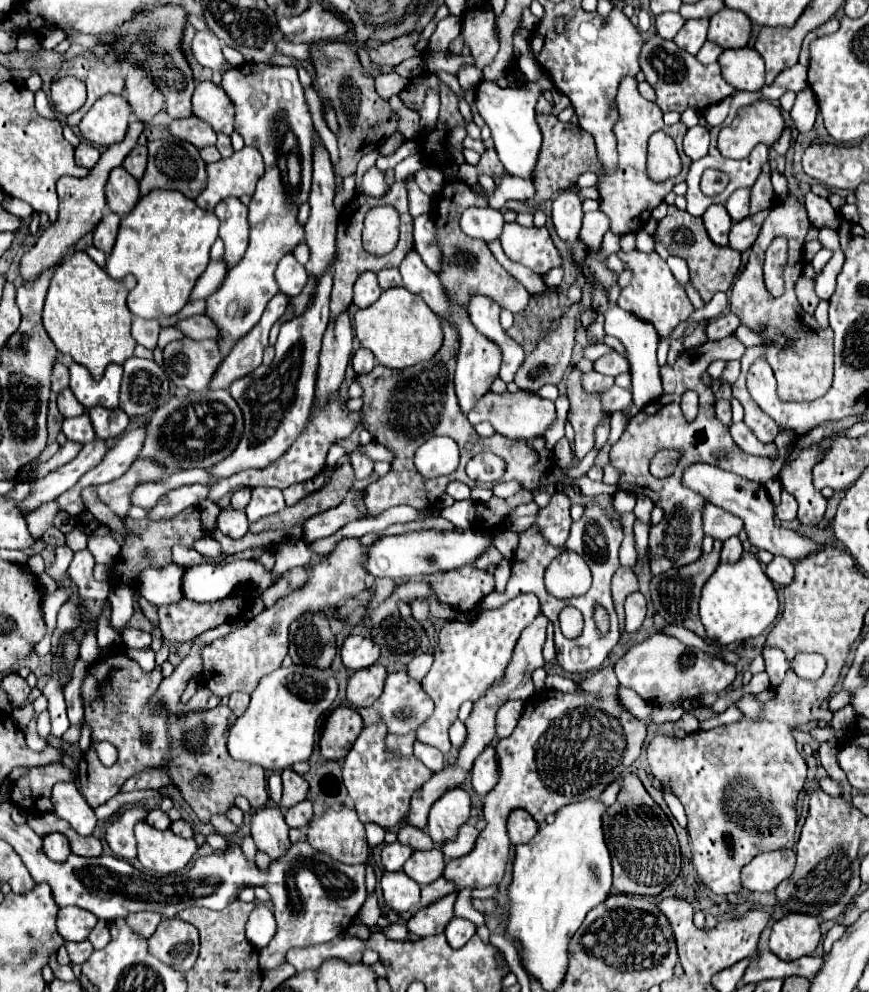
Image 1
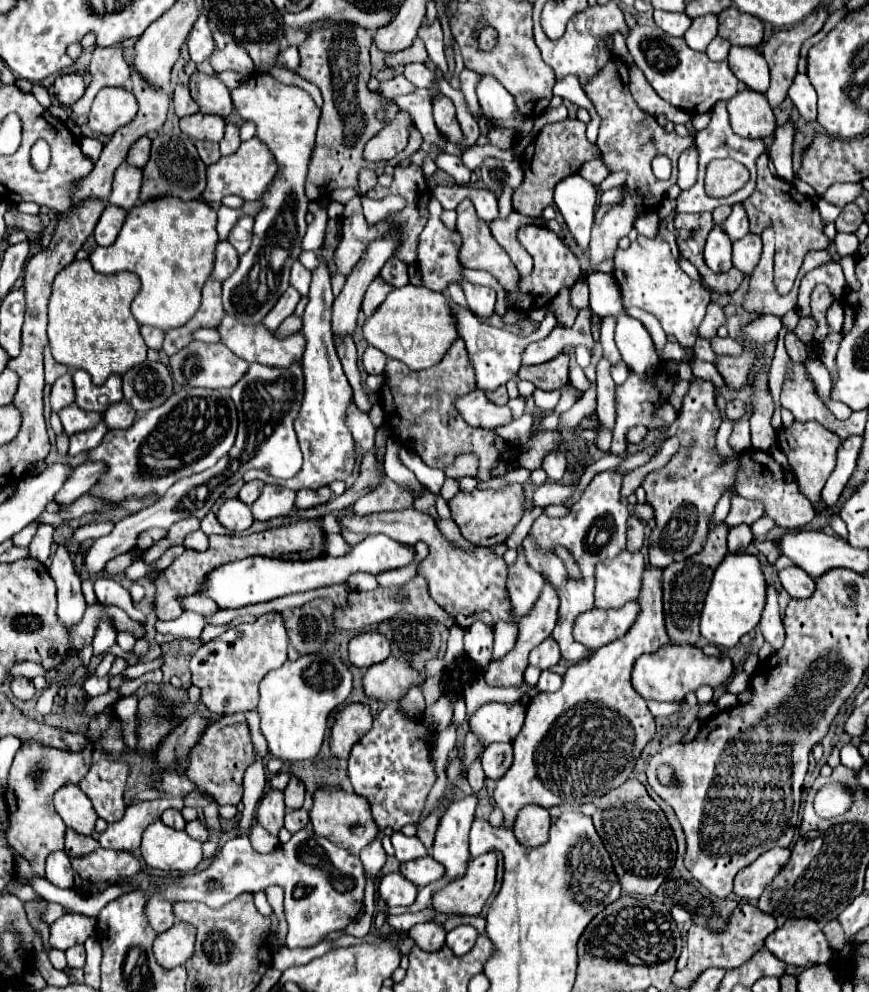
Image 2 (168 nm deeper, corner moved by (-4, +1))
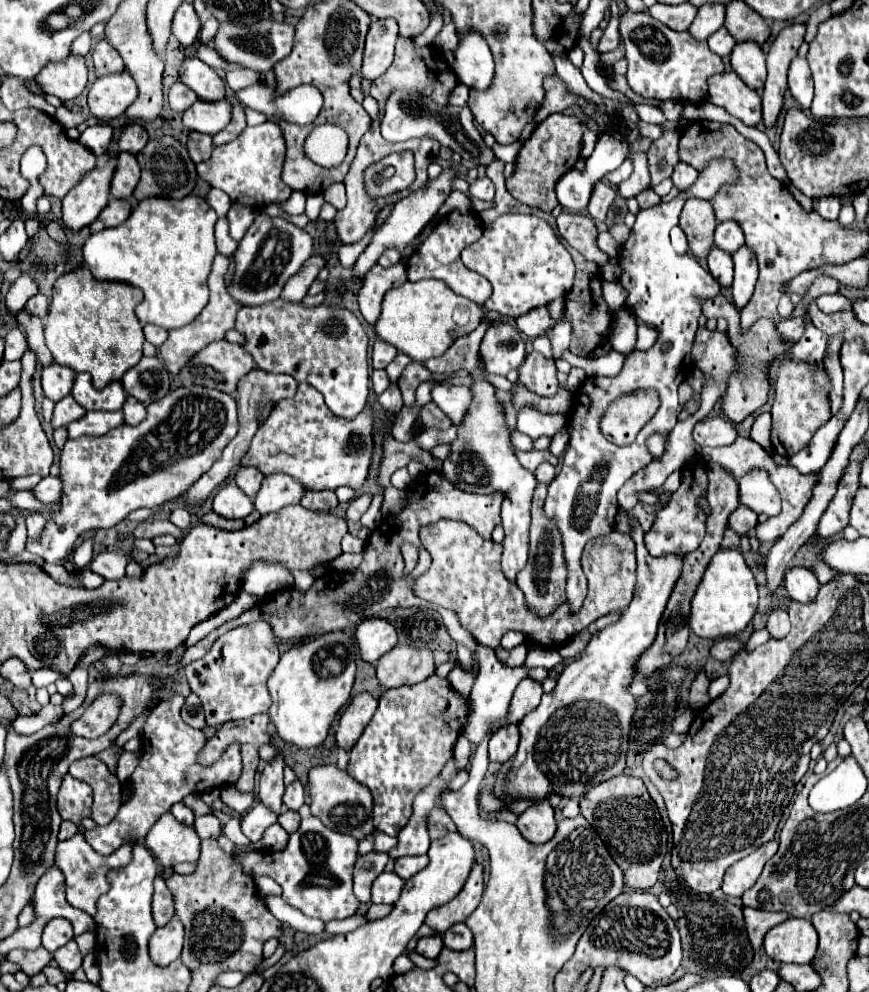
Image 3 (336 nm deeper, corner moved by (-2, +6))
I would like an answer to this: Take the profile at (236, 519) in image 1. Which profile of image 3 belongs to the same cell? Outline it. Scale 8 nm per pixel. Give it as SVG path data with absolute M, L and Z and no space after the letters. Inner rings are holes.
M229 483L215 495L213 511L227 519L241 519L253 511L253 501L235 483Z

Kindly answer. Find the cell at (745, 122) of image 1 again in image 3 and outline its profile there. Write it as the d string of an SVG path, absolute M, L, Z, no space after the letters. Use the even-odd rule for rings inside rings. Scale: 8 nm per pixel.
M725 71L709 77L707 101L725 107L745 125L755 127L761 121L761 97L749 89L735 71Z

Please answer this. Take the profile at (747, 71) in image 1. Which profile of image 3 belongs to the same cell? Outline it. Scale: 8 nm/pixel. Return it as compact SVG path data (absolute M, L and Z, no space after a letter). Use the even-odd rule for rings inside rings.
M755 41L737 43L731 53L731 67L739 73L739 77L751 87L761 89L765 85L767 69L765 69L765 53Z

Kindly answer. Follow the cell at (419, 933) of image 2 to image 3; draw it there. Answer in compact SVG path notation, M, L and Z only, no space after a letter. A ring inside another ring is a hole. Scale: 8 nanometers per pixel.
M433 935L433 937L423 937L423 939L419 939L415 951L417 951L419 955L423 955L423 957L437 959L437 955L441 953L441 949L443 949L441 937L439 937L439 935Z

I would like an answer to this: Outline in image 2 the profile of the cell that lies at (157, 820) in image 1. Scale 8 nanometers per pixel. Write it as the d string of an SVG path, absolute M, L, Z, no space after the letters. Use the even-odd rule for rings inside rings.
M165 810L163 816L161 816L161 822L165 826L175 828L175 830L183 830L185 828L185 820L183 820L183 816L181 816L179 810Z

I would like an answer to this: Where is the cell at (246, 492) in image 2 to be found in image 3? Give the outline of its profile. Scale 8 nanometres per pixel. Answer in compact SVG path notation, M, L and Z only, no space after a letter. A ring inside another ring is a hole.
M241 467L237 473L235 473L235 483L241 487L243 493L247 493L251 499L255 497L255 493L259 491L261 487L261 481L263 481L263 473L255 467Z

